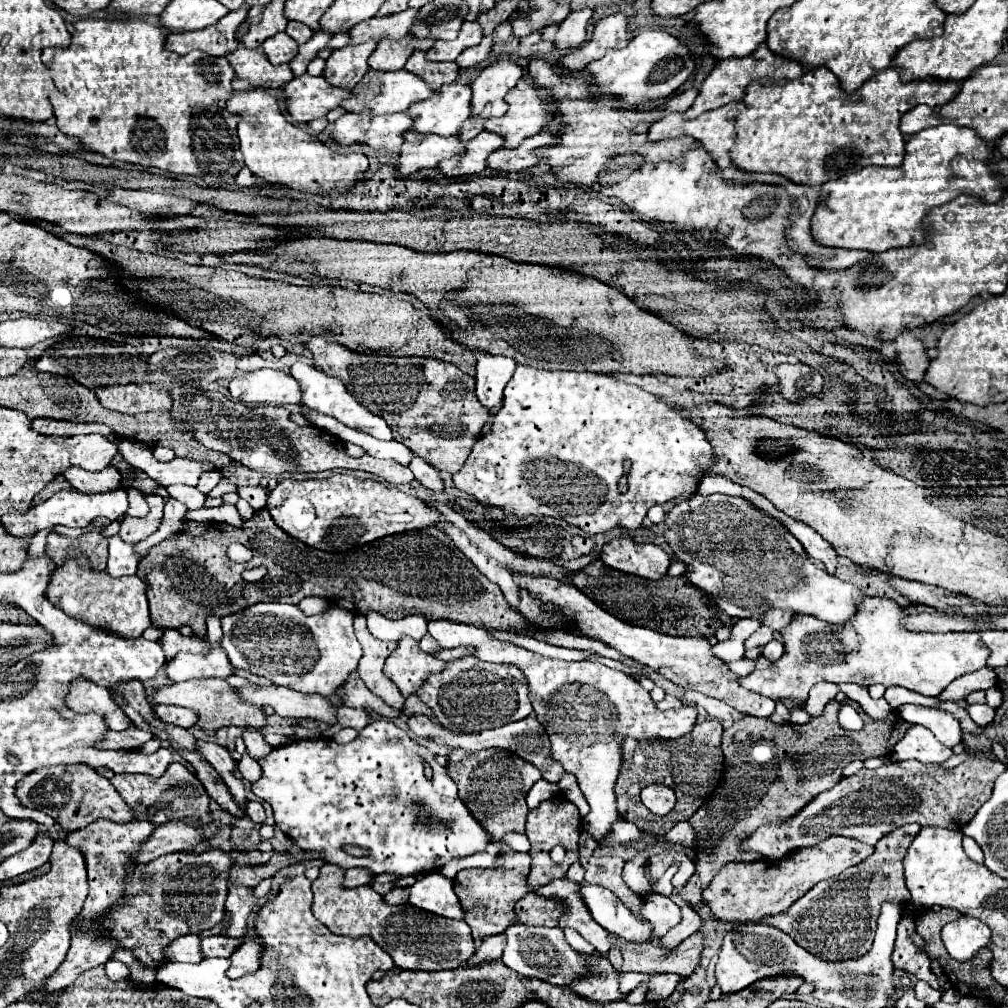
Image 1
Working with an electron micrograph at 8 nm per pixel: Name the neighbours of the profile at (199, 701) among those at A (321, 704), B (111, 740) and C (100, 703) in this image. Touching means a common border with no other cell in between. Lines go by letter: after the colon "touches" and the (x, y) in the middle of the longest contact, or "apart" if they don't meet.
A: touches (247, 702)
B: apart
C: apart

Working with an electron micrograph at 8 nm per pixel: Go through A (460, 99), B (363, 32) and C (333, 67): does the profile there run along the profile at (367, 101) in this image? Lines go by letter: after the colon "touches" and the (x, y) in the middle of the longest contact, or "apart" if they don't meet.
A: touches (421, 100)
B: apart
C: touches (360, 79)

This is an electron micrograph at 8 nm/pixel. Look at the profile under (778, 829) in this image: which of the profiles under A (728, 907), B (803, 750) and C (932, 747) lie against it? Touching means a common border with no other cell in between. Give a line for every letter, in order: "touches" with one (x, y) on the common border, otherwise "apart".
A: touches (818, 843)
B: touches (785, 820)
C: touches (916, 760)

